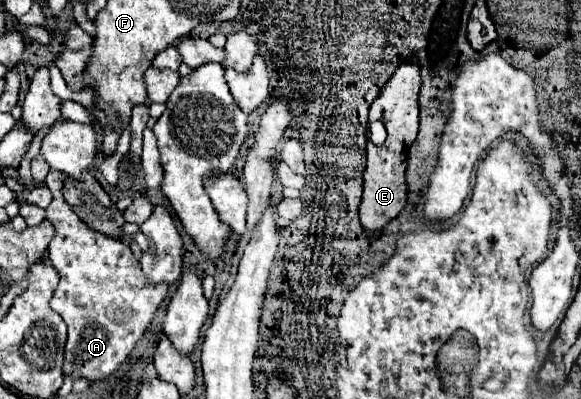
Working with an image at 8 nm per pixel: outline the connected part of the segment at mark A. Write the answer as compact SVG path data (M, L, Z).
M55 170L45 178L45 186L53 194L53 202L45 212L47 220L55 226L49 260L61 278L51 298L51 308L67 324L63 372L73 378L83 376L89 382L97 382L127 360L139 338L151 326L157 308L167 298L169 284L149 284L127 244L91 230L65 202L61 192L65 180L67 174Z

